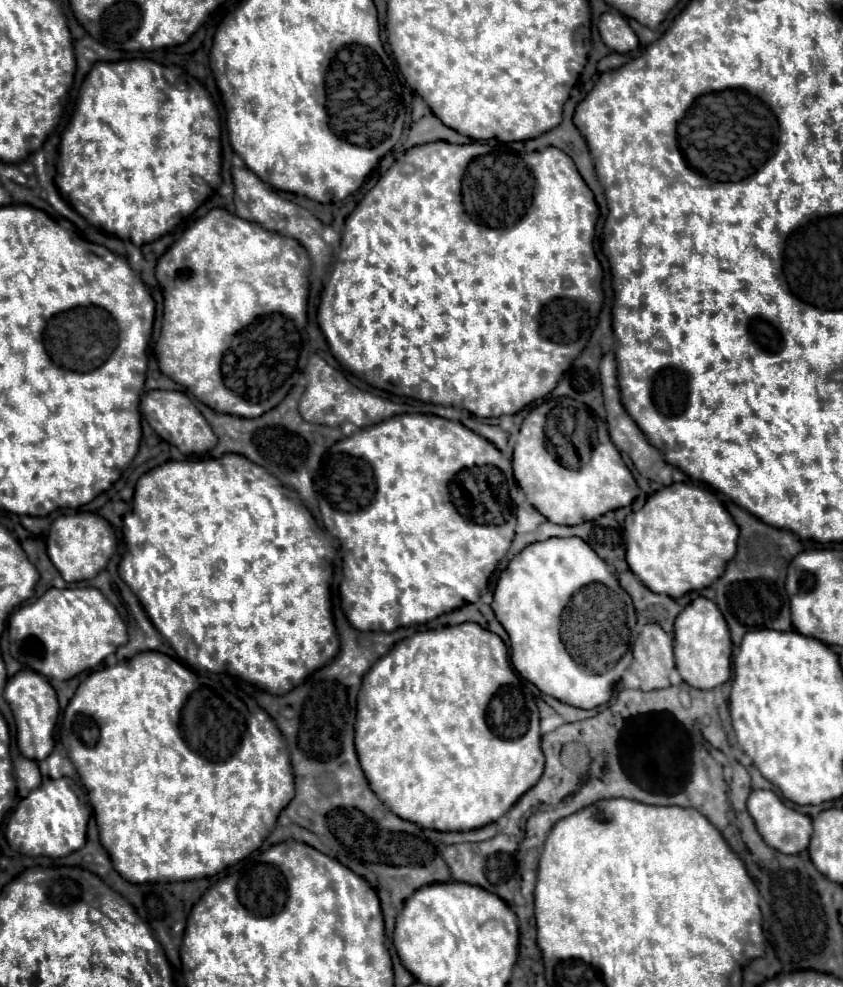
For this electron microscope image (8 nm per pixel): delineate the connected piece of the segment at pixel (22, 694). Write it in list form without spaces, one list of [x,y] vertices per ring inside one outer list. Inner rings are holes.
[[[22,669],[14,677],[8,679],[6,689],[4,689],[4,699],[10,703],[12,715],[16,719],[16,729],[18,729],[18,737],[20,737],[20,741],[18,741],[20,753],[34,761],[46,759],[54,749],[52,733],[54,733],[58,713],[60,713],[56,691],[48,683],[48,679],[40,673],[34,673],[32,669]],[[18,711],[20,711],[20,725],[18,725]]]

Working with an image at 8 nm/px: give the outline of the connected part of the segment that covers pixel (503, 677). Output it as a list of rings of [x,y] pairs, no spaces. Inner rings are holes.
[[[466,622],[454,627],[442,627],[434,631],[422,631],[414,633],[412,637],[402,639],[392,647],[392,653],[388,651],[384,657],[380,657],[372,669],[364,675],[362,687],[358,691],[356,707],[356,723],[354,743],[362,771],[366,773],[366,779],[372,787],[372,791],[378,795],[378,799],[394,811],[398,817],[418,823],[428,829],[436,831],[472,831],[480,829],[488,823],[494,823],[500,819],[530,787],[534,787],[544,771],[544,755],[540,749],[540,725],[538,725],[538,709],[524,701],[522,685],[518,675],[512,671],[508,663],[508,649],[504,641],[482,629],[478,623]]]

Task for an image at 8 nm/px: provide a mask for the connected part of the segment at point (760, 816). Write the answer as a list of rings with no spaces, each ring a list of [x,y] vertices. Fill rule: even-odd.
[[[766,789],[752,791],[748,797],[748,813],[754,819],[758,833],[772,849],[778,849],[780,853],[786,853],[786,855],[796,855],[808,847],[810,835],[812,835],[810,817],[786,807],[774,791],[766,791]]]

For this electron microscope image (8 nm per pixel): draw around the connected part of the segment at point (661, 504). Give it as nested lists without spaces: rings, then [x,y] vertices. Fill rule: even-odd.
[[[672,483],[654,495],[648,497],[640,511],[634,511],[624,521],[626,535],[626,561],[636,577],[654,593],[664,593],[672,599],[678,599],[690,591],[698,591],[710,587],[714,579],[718,579],[730,557],[736,553],[738,527],[726,507],[718,501],[718,497],[704,487],[688,485],[688,483]]]

